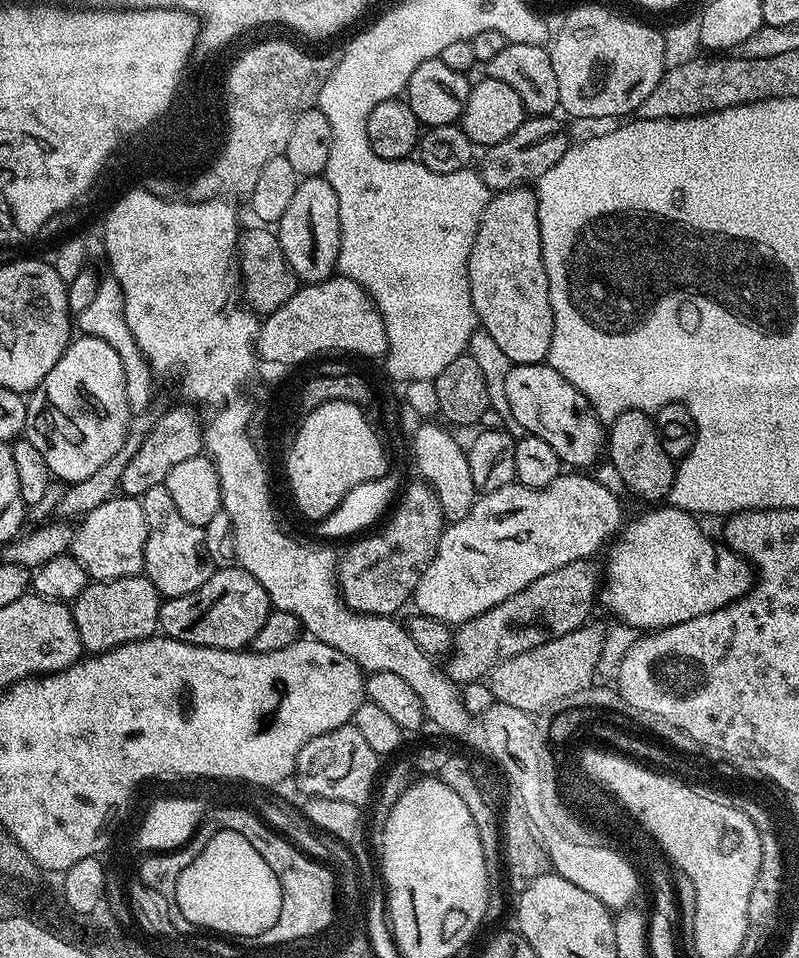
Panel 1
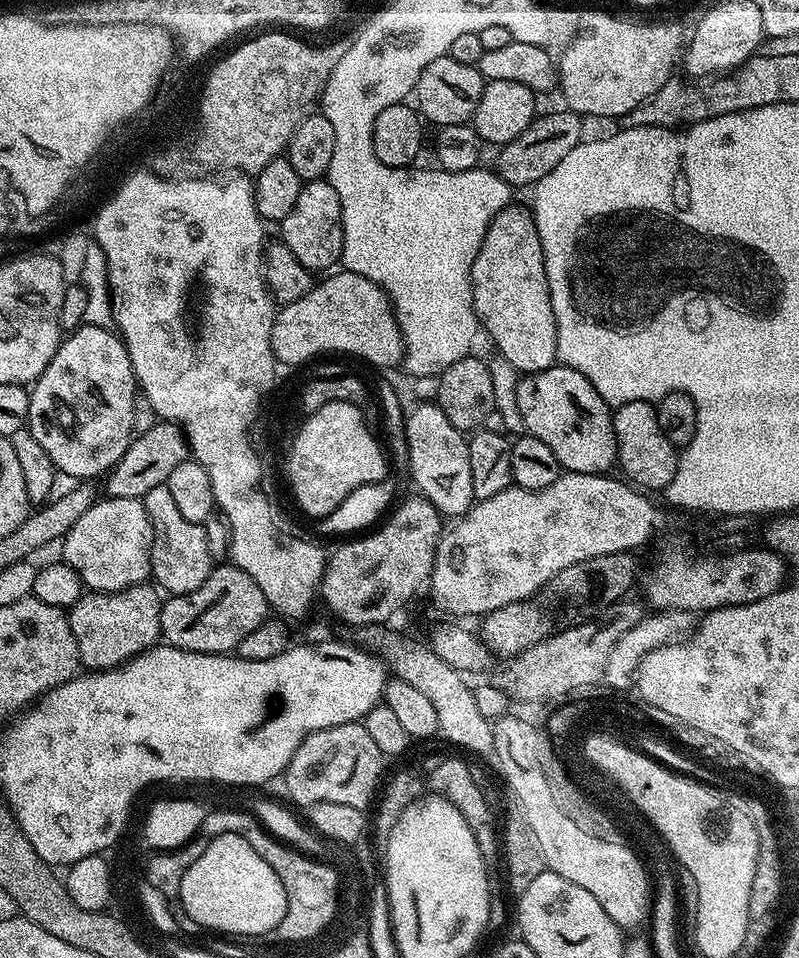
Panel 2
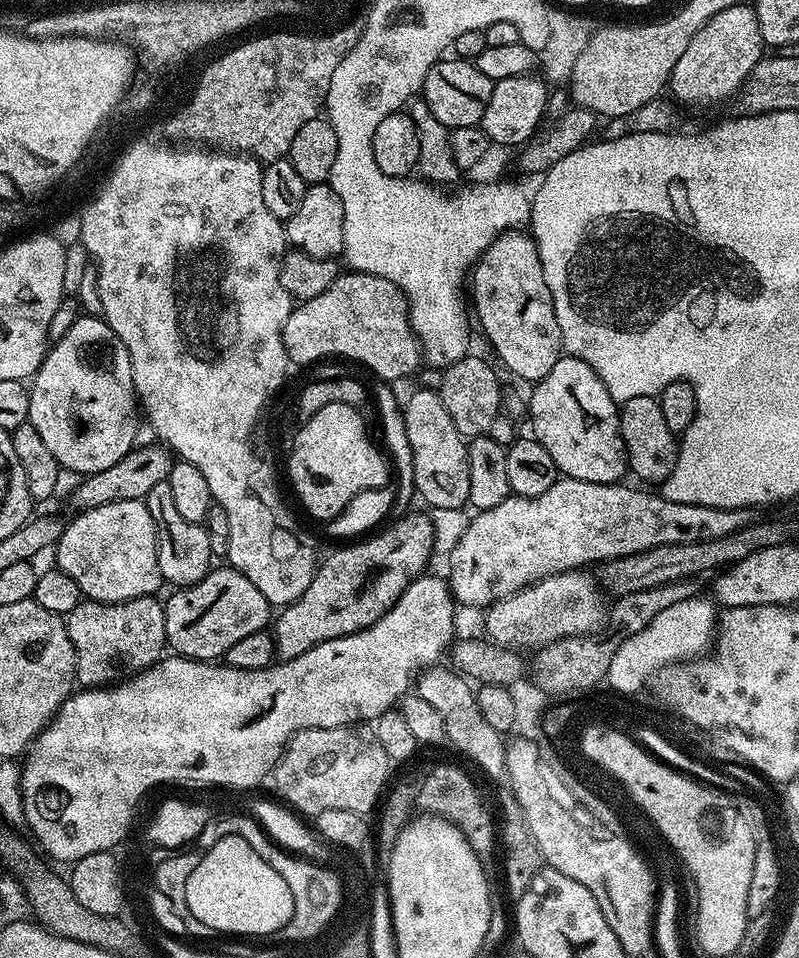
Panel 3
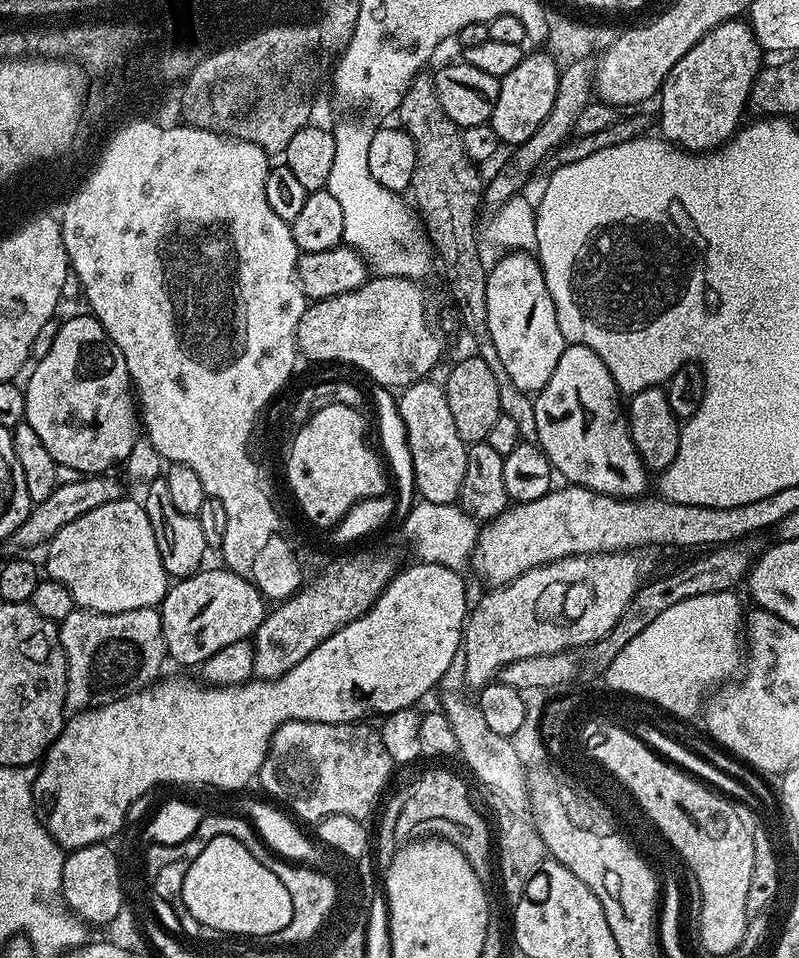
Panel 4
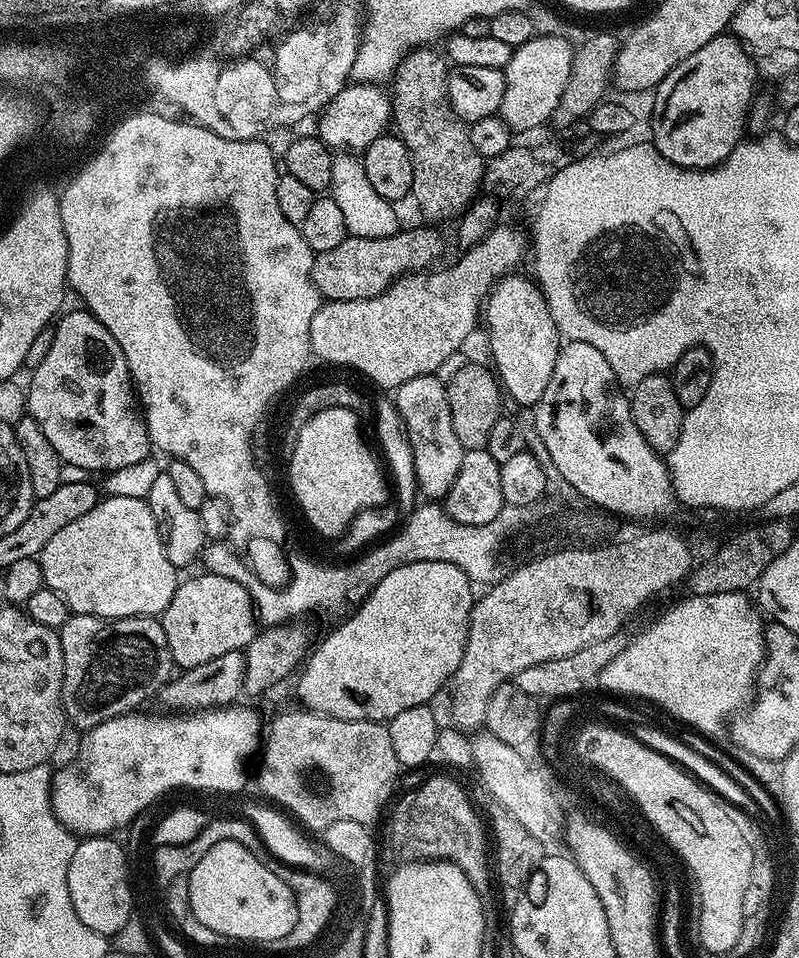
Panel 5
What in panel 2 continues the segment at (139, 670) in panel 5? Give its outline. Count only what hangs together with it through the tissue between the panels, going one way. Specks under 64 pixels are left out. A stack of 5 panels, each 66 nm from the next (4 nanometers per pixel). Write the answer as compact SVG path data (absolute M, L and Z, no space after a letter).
M148 582L133 588L127 588L121 592L85 591L84 595L78 598L78 602L74 602L74 606L67 609L70 630L74 634L74 642L78 642L78 654L80 655L81 665L85 669L94 672L105 672L108 668L123 666L128 660L134 659L135 656L141 656L149 648L157 647L158 641L161 639L161 603L161 593Z

